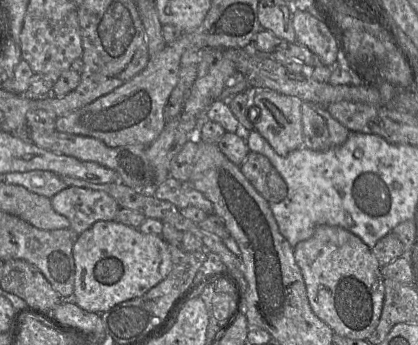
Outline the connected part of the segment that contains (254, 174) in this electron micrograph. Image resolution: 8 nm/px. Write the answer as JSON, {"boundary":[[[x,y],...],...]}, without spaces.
{"boundary":[[[250,151],[240,170],[269,203],[280,202],[286,197],[287,185],[266,156]]]}

